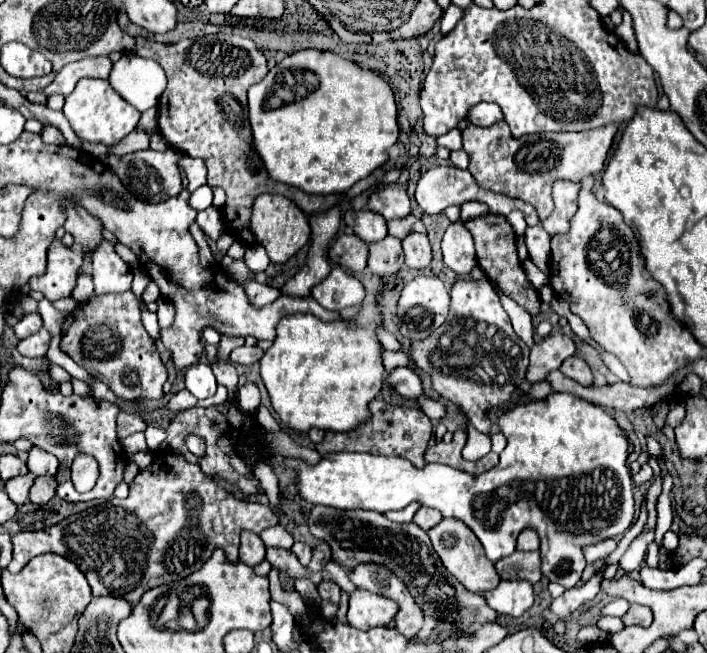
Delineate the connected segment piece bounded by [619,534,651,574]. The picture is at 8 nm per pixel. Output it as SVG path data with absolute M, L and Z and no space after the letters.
M643 534L643 536L639 536L639 538L635 538L631 542L631 546L627 548L627 552L619 560L619 566L621 566L621 570L625 574L631 574L631 572L635 572L635 570L641 568L641 564L645 562L645 554L647 554L649 542L651 542L651 536L647 536L647 534Z

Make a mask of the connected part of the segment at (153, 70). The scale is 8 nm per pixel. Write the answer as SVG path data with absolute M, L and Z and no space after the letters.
M123 54L113 64L109 83L131 106L145 112L147 108L158 105L167 78L155 60L137 54Z

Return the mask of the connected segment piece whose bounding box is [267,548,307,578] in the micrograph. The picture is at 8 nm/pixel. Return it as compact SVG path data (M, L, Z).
M267 548L267 560L271 562L271 566L277 566L279 570L289 572L293 578L297 576L305 576L307 568L299 564L297 556L291 550L283 550L283 548Z

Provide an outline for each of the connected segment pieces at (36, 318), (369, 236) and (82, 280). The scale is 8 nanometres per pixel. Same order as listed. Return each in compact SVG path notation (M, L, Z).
M31 312L31 314L25 314L25 318L21 318L21 320L15 324L15 334L17 334L19 338L27 338L27 336L35 334L41 326L43 326L41 314L39 314L39 312Z
M349 208L345 212L345 224L365 242L377 242L387 236L387 222L377 214L367 208L353 210Z
M86 273L79 275L75 290L73 290L73 298L75 298L77 302L81 302L81 304L83 304L83 302L87 302L87 300L91 298L93 291L94 285L92 277Z

